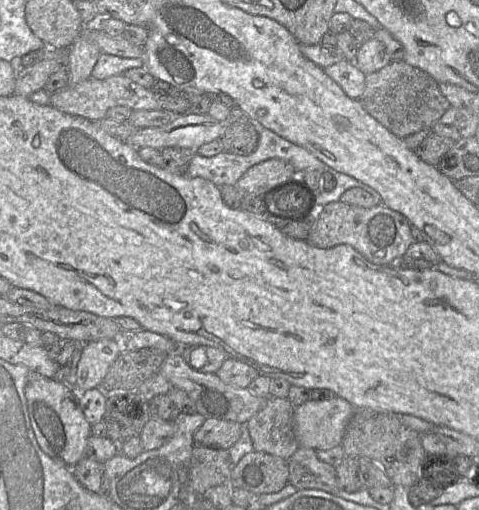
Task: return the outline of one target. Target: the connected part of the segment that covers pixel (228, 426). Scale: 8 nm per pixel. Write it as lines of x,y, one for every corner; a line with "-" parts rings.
206,419
196,431
196,446
215,447
229,450
240,438
243,425
234,421

